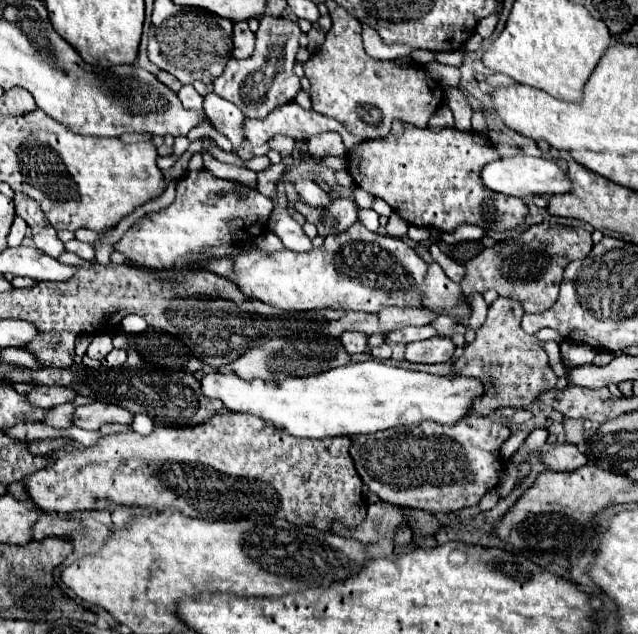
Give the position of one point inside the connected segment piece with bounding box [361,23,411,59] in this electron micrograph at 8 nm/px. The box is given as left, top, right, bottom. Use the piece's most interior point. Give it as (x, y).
(374, 46)

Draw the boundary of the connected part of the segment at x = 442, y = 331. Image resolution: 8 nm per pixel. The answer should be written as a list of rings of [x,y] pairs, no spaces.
[[[441,315],[441,317],[437,317],[437,321],[433,321],[431,323],[431,327],[439,333],[439,335],[453,335],[455,333],[455,327],[457,327],[457,321],[455,319],[451,319],[449,315]]]

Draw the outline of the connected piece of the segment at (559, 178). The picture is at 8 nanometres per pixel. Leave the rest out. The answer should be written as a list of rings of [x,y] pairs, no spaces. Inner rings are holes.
[[[515,155],[515,157],[501,157],[497,161],[487,163],[481,169],[481,181],[491,191],[513,195],[513,197],[527,197],[527,195],[559,195],[569,191],[569,179],[565,171],[551,159],[545,157],[529,157],[529,155]]]

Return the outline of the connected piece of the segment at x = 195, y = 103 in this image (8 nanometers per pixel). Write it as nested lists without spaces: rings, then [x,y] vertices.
[[[183,85],[177,95],[179,95],[181,103],[183,103],[187,109],[195,109],[195,111],[203,109],[203,99],[205,99],[205,97],[199,95],[193,85]]]

